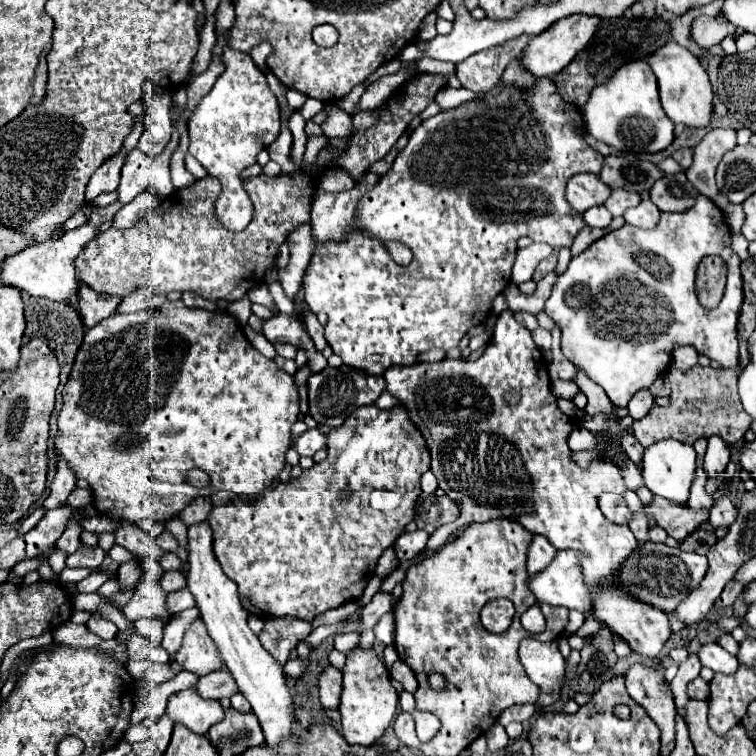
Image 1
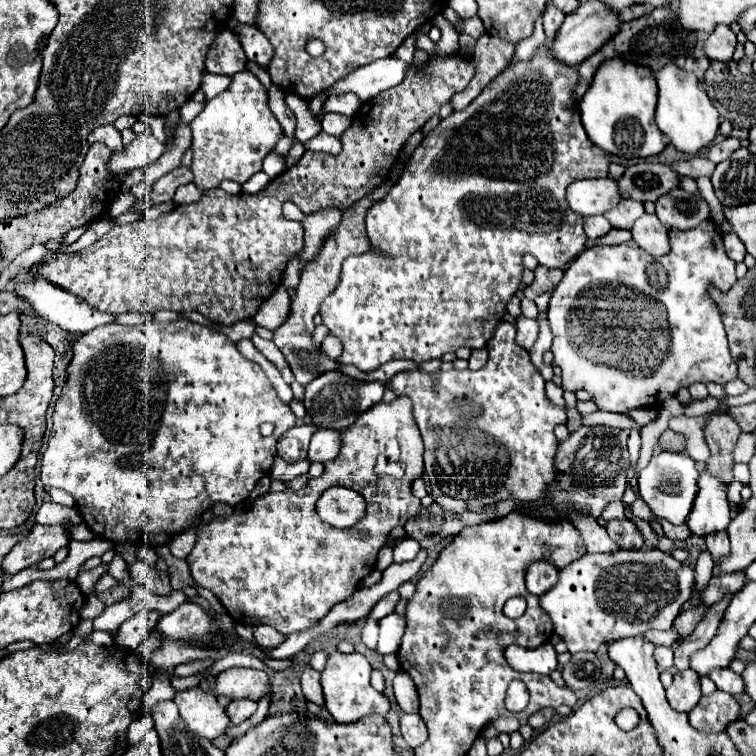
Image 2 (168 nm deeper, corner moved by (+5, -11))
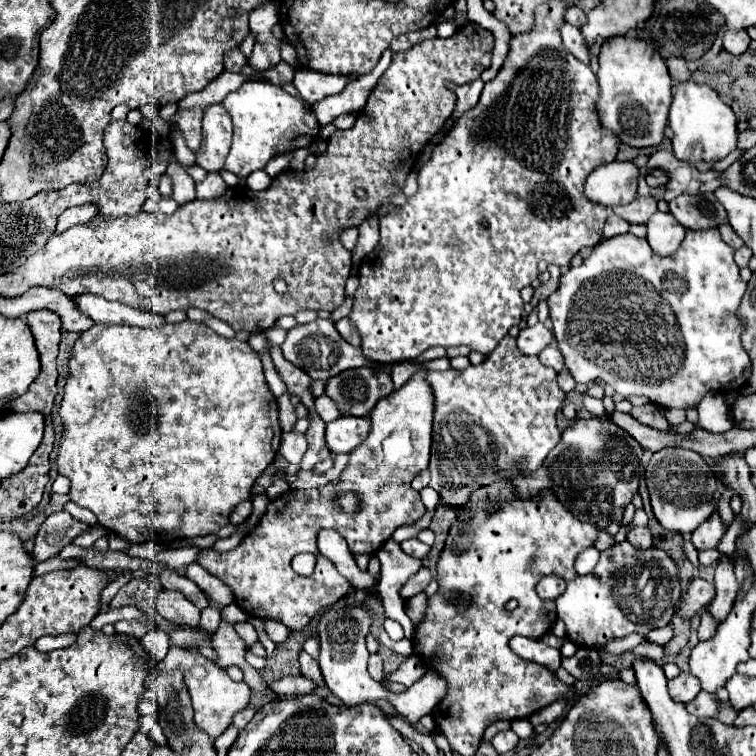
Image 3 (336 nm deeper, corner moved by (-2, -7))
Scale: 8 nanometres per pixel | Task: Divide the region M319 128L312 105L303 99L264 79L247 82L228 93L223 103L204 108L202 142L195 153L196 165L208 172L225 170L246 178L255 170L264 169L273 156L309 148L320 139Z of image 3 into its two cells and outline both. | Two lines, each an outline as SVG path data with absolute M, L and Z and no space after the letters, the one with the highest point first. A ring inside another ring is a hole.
M264 79L244 83L239 89L228 93L223 107L231 115L233 126L230 152L223 170L242 178L255 170L264 169L273 156L309 148L310 144L320 139L320 124L312 105Z
M214 103L204 108L202 119L202 142L195 153L196 165L208 172L220 172L232 143L232 118L223 103Z

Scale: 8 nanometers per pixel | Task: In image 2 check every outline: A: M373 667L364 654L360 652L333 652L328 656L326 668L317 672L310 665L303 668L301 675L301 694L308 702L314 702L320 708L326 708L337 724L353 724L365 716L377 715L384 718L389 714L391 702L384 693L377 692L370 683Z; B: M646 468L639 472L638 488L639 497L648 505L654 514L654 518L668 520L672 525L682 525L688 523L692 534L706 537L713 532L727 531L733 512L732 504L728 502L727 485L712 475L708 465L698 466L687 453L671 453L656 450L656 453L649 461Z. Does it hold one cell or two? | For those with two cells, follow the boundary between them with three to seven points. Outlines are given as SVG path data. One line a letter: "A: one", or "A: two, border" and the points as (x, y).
A: two, border (321, 673), (320, 683), (325, 706)
B: two, border (698, 466), (696, 493), (687, 515), (687, 522)

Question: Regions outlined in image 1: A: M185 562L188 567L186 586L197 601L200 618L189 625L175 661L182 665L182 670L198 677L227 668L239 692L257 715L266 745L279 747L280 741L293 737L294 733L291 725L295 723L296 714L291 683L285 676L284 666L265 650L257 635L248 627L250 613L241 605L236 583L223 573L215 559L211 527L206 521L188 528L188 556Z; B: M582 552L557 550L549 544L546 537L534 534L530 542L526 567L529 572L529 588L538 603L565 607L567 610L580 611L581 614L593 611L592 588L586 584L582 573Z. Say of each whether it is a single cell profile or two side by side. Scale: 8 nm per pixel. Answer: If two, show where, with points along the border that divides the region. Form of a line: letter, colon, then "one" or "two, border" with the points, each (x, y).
A: two, border (200, 617), (214, 642), (225, 667)
B: two, border (558, 550), (543, 569), (530, 576)

